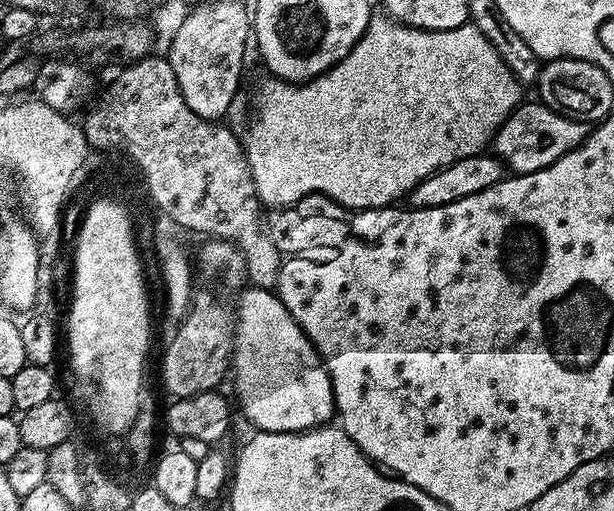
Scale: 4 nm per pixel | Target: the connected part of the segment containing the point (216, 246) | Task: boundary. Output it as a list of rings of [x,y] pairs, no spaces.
[[[205,240],[202,243],[197,254],[201,261],[199,289],[192,299],[191,313],[184,319],[185,327],[170,340],[165,359],[161,362],[161,378],[165,381],[166,392],[173,398],[190,398],[199,392],[215,390],[222,385],[220,382],[224,378],[226,381],[237,333],[234,299],[247,286],[245,255],[237,245],[220,240]]]

